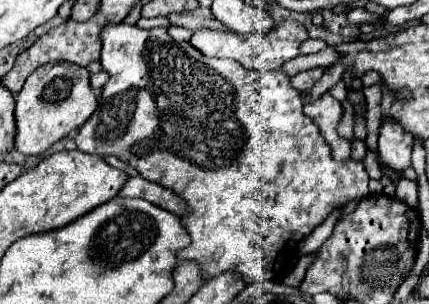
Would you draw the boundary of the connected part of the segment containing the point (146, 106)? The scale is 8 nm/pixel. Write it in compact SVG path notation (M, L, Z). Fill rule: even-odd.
M126 23L104 27L100 63L102 63L102 71L106 71L110 75L110 79L102 87L98 109L80 127L74 141L76 141L78 149L84 153L98 155L98 157L104 157L104 155L118 157L120 161L134 167L144 179L154 181L166 189L172 189L176 195L180 195L186 201L188 213L182 215L180 221L190 235L190 245L180 249L180 253L176 253L176 255L180 261L196 261L200 265L204 279L212 279L226 271L232 271L232 273L242 275L246 285L258 283L258 281L276 281L288 267L286 257L290 255L292 247L296 243L300 243L304 237L308 237L330 215L334 205L348 203L352 199L362 199L368 195L368 173L362 171L362 163L354 163L354 161L336 163L332 159L330 147L326 145L324 137L320 135L318 125L302 111L302 95L290 85L290 77L284 71L268 71L268 73L248 71L232 59L206 57L198 49L194 49L190 43L178 45L164 29L148 31L148 29L140 29L136 25L126 25Z

